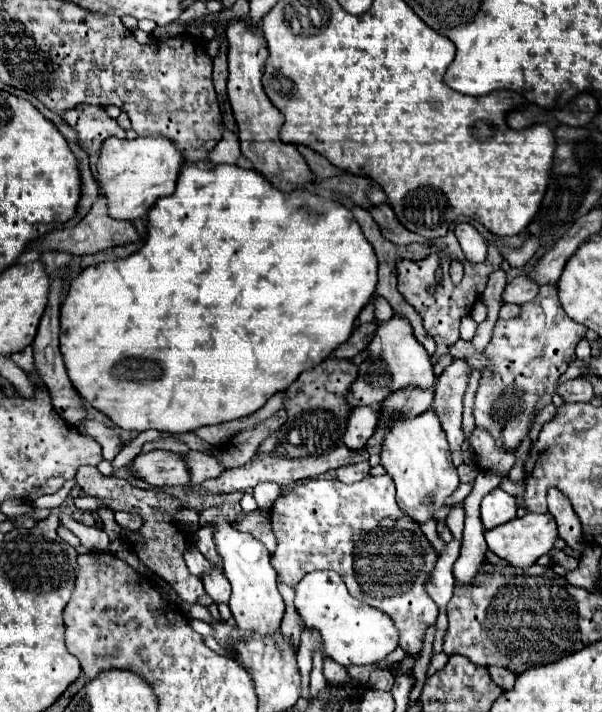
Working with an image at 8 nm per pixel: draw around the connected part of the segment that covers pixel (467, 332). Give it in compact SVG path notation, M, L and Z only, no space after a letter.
M464 316L462 326L460 326L460 338L470 342L476 336L476 328L478 328L478 324L472 320L472 316Z

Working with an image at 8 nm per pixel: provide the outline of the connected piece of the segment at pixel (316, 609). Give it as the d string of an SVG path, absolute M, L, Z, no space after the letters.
M332 570L310 572L304 576L304 580L298 582L294 592L296 592L294 606L302 618L302 626L306 630L316 630L322 638L322 646L314 650L314 668L312 668L312 680L310 680L312 696L314 692L324 688L324 674L322 674L324 658L330 658L342 666L374 664L384 660L398 646L398 632L390 616L350 596L346 584L336 572Z

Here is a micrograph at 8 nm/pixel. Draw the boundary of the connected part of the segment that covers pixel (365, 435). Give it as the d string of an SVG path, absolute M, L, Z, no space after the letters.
M372 406L354 408L348 418L344 444L350 450L364 450L366 442L372 438L376 430L376 422L378 422L378 412Z

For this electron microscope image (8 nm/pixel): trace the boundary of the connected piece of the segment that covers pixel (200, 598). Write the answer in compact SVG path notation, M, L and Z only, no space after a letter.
M82 466L76 474L76 482L82 486L82 494L84 496L92 496L102 500L104 504L108 504L112 510L124 510L130 514L138 514L144 518L144 526L140 528L140 534L146 540L146 546L138 548L138 558L154 572L158 574L162 580L166 580L176 592L178 596L188 602L188 604L202 604L202 606L210 606L214 600L206 594L202 580L194 574L190 574L182 554L184 548L188 546L188 536L186 532L172 520L172 516L180 510L180 500L164 494L162 490L154 490L154 488L134 488L134 484L130 480L122 480L116 476L102 476L98 472L98 468L94 466Z

